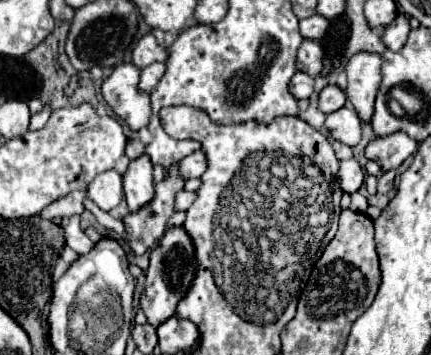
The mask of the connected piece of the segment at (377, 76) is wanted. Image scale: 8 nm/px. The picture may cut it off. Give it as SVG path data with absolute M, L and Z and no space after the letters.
M359 52L345 66L347 72L347 98L355 106L359 118L371 124L375 96L381 84L381 56Z

